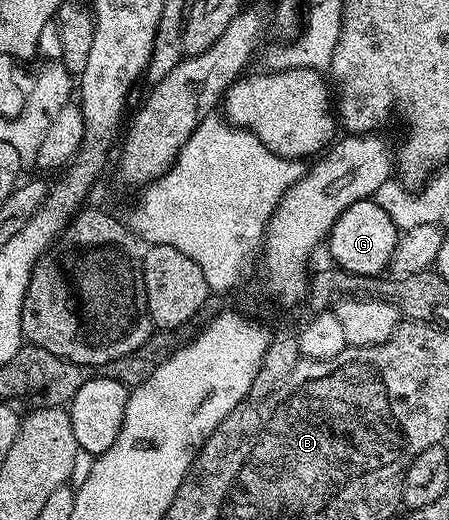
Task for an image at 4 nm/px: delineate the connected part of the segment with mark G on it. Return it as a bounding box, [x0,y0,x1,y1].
[327,199,399,276]

